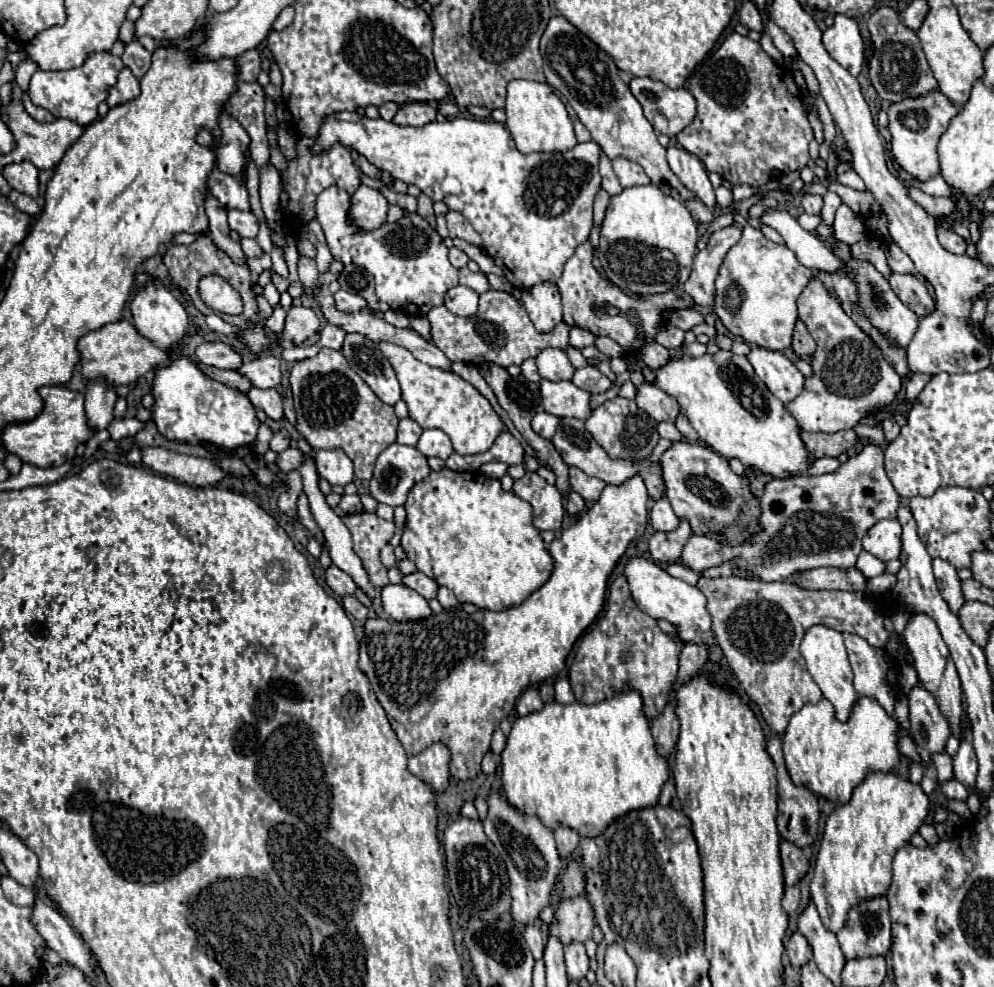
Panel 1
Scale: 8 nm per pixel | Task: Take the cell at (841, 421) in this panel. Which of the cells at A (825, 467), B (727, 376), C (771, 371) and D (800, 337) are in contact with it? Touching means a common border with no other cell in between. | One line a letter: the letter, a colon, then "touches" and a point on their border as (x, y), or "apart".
A: apart
B: touches (794, 417)
C: touches (799, 393)
D: touches (810, 335)

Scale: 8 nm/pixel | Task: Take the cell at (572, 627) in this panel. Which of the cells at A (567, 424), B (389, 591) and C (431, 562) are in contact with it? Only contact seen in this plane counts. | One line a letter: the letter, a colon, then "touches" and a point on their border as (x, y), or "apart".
A: touches (628, 480)
B: touches (410, 621)
C: touches (531, 593)

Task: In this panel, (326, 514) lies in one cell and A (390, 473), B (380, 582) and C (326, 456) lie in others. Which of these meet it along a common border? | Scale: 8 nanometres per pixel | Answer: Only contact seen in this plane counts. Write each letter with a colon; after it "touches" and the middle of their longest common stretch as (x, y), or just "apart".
A: apart
B: touches (358, 555)
C: touches (315, 466)

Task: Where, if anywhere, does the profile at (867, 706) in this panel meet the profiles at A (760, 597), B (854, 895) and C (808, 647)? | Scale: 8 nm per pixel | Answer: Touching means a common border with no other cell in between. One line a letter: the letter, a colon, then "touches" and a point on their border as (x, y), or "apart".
A: touches (797, 711)
B: touches (860, 783)
C: touches (833, 710)

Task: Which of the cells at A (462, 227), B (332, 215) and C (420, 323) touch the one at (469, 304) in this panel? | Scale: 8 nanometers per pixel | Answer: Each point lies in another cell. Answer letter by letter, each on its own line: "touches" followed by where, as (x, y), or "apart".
A: apart
B: touches (447, 291)
C: apart

